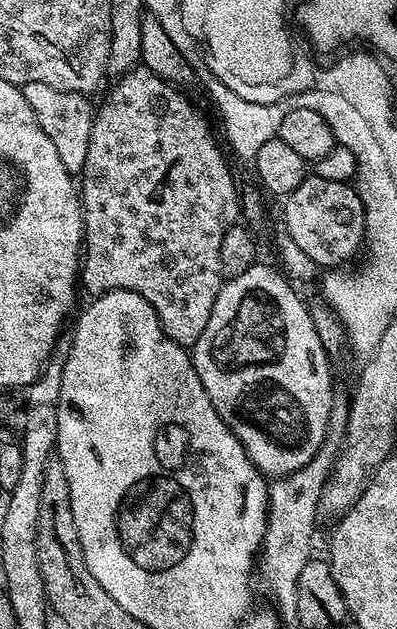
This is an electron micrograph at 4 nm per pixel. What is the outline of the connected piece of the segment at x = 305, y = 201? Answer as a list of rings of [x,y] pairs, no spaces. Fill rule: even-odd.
[[[315,174],[306,175],[305,181],[292,194],[284,197],[284,231],[304,254],[313,258],[322,269],[333,270],[357,251],[362,251],[365,240],[365,207],[356,187],[349,182],[331,182]]]

